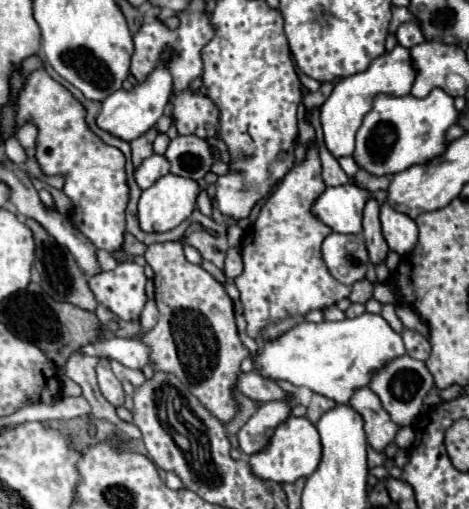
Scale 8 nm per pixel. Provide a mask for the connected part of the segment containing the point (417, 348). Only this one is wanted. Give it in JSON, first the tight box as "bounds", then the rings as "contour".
{"bounds":[402,328,430,360],"contour":[[[404,328],[402,338],[404,338],[404,346],[406,346],[406,354],[408,356],[412,356],[416,360],[426,360],[428,358],[428,354],[430,354],[430,342],[424,336],[420,336],[420,334]]]}

